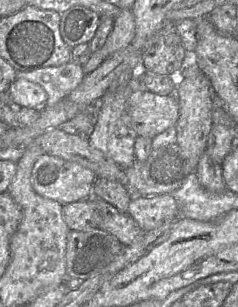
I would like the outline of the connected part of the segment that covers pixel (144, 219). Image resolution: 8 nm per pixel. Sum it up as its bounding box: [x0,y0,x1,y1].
[127,194,178,232]

